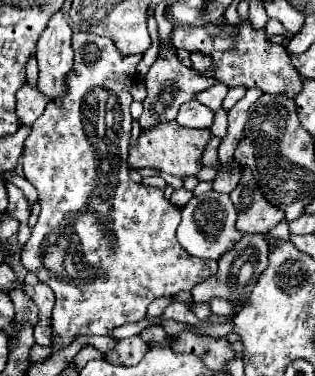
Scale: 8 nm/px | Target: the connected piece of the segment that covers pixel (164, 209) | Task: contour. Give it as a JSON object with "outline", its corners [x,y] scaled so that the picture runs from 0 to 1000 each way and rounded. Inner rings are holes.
{"outline":[[[238,88],[232,93],[232,130],[238,130],[238,173],[206,205],[206,253],[168,263],[149,274],[143,301],[105,327],[92,370],[79,370],[79,396],[73,396],[73,460],[79,476],[98,481],[124,513],[124,545],[130,545],[130,572],[117,598],[105,604],[98,636],[73,652],[67,694],[73,705],[105,721],[124,747],[149,753],[168,779],[175,779],[175,816],[162,838],[162,934],[194,934],[219,923],[219,912],[251,896],[251,891],[346,891],[359,870],[397,864],[397,859],[429,859],[460,843],[467,811],[517,785],[556,785],[568,774],[606,774],[625,753],[651,747],[663,731],[689,726],[689,694],[683,689],[625,689],[600,678],[556,636],[556,609],[575,588],[575,556],[556,551],[505,497],[473,497],[416,481],[410,471],[410,439],[403,439],[403,407],[410,407],[410,364],[416,364],[416,301],[410,301],[410,274],[416,253],[410,237],[429,221],[435,199],[435,168],[454,157],[454,146],[384,146],[359,109],[346,98],[314,98],[295,88]]]}

